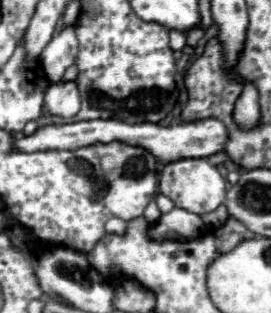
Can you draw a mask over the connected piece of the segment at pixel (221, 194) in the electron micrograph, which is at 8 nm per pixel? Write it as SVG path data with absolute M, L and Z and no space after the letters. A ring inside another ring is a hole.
M180 159L180 161L172 161L164 165L158 187L160 187L160 193L172 199L176 207L186 209L196 215L214 211L226 197L226 179L206 159Z

